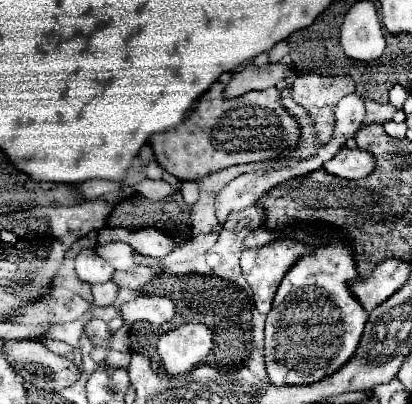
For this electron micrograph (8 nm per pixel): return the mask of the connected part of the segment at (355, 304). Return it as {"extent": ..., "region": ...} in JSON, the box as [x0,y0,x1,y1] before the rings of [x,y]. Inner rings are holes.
{"extent":[242,223,368,385],"region":[[[296,223],[296,225],[284,227],[284,229],[270,229],[266,225],[260,225],[244,237],[242,251],[254,249],[254,247],[260,249],[264,245],[278,241],[278,239],[286,239],[290,235],[290,231],[308,233],[314,239],[314,245],[308,247],[308,255],[298,259],[288,269],[288,273],[284,275],[284,279],[282,279],[282,283],[276,291],[272,309],[266,317],[266,369],[268,369],[268,377],[274,385],[312,383],[312,381],[324,379],[326,375],[332,375],[336,371],[336,367],[342,367],[342,363],[346,363],[346,359],[350,359],[350,355],[356,351],[358,339],[362,337],[366,319],[368,319],[366,309],[360,305],[360,301],[350,291],[350,285],[358,277],[354,247],[342,231],[334,229],[334,225],[328,225],[328,223]]]}

